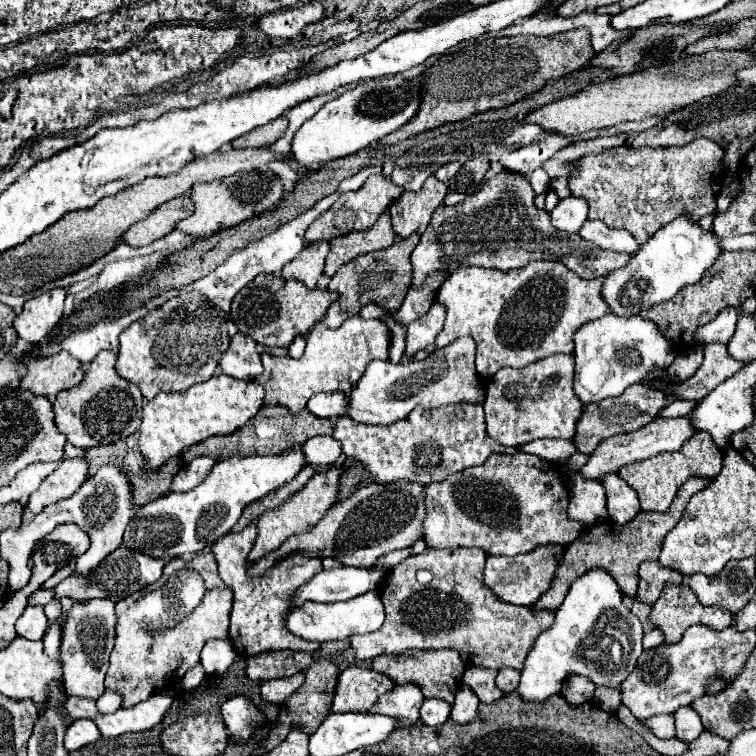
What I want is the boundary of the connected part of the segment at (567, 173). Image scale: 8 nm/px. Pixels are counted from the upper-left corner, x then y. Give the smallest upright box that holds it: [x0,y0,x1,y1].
[544,133,628,197]

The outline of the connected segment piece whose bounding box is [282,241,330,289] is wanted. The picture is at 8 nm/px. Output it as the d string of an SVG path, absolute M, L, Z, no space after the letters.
M320 241L320 245L304 247L302 253L298 253L296 259L292 259L282 269L282 277L302 281L308 289L314 289L318 277L324 271L324 259L328 255L328 249L330 249L328 241Z

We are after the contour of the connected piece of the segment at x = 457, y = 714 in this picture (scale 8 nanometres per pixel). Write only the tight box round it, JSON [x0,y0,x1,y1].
[452,685,480,721]

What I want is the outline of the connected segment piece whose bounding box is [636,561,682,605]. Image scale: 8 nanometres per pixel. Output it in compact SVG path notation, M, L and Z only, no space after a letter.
M644 561L638 569L638 577L640 577L640 585L638 585L638 601L644 601L648 605L654 605L656 599L660 597L664 585L668 581L672 583L682 583L682 575L676 573L674 569L668 569L664 565L660 565L658 561Z

